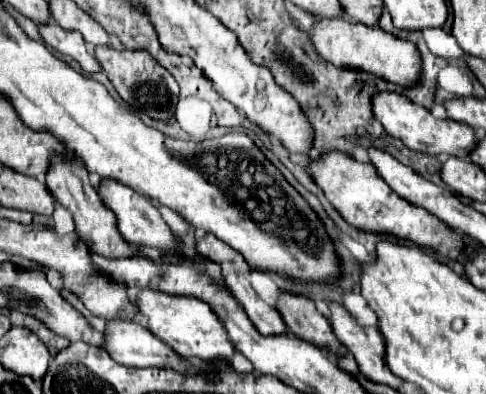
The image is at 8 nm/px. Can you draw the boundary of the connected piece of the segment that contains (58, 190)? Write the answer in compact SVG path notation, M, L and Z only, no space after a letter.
M54 157L50 171L46 175L46 185L48 185L50 193L54 195L54 199L72 213L74 231L88 245L88 249L92 253L104 255L108 259L122 259L122 257L140 255L140 247L130 245L120 235L120 231L116 231L116 215L112 215L112 211L108 211L108 207L104 207L104 203L100 203L100 195L96 195L96 189L92 187L92 183L88 179L88 171L78 167L76 159L66 161L66 159Z

